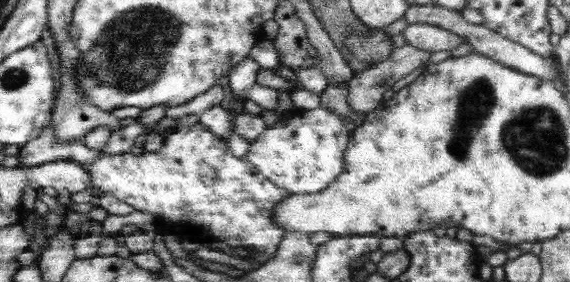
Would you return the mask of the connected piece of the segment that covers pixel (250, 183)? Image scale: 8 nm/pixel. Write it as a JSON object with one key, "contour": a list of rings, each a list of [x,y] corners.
{"contour":[[[200,123],[190,127],[180,125],[164,138],[160,151],[153,154],[142,152],[136,156],[131,152],[108,156],[100,151],[90,150],[82,140],[58,140],[56,132],[48,126],[36,139],[23,145],[16,158],[16,164],[20,167],[34,167],[53,161],[79,163],[90,175],[91,184],[101,189],[104,195],[114,195],[136,210],[151,213],[157,218],[158,226],[163,232],[175,233],[181,240],[200,241],[231,249],[242,248],[248,253],[268,253],[272,257],[285,233],[277,226],[276,219],[273,219],[273,209],[282,198],[288,198],[291,193],[262,176],[247,159],[238,159],[226,142],[222,142]]]}

